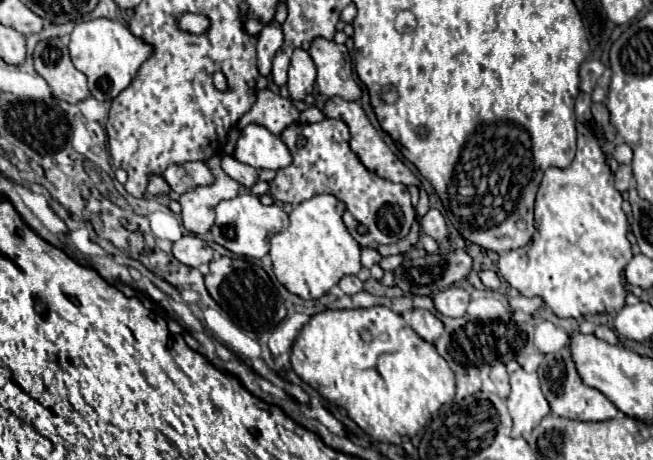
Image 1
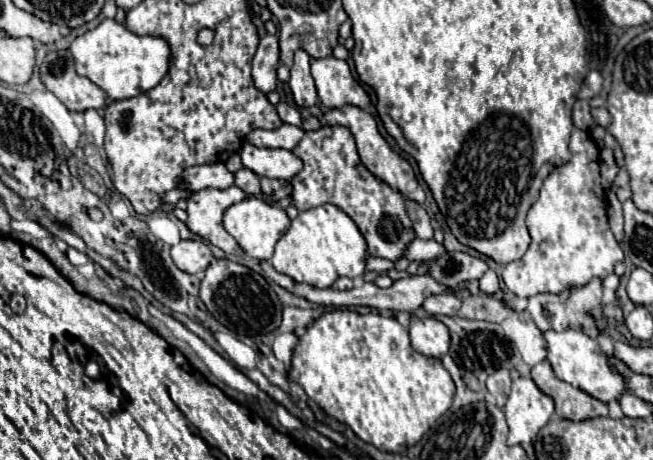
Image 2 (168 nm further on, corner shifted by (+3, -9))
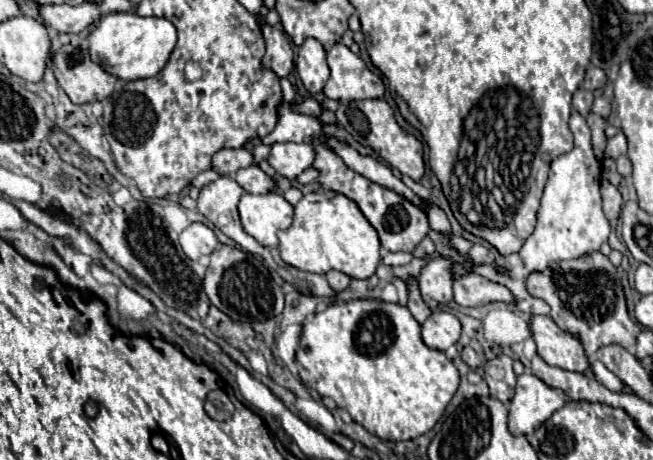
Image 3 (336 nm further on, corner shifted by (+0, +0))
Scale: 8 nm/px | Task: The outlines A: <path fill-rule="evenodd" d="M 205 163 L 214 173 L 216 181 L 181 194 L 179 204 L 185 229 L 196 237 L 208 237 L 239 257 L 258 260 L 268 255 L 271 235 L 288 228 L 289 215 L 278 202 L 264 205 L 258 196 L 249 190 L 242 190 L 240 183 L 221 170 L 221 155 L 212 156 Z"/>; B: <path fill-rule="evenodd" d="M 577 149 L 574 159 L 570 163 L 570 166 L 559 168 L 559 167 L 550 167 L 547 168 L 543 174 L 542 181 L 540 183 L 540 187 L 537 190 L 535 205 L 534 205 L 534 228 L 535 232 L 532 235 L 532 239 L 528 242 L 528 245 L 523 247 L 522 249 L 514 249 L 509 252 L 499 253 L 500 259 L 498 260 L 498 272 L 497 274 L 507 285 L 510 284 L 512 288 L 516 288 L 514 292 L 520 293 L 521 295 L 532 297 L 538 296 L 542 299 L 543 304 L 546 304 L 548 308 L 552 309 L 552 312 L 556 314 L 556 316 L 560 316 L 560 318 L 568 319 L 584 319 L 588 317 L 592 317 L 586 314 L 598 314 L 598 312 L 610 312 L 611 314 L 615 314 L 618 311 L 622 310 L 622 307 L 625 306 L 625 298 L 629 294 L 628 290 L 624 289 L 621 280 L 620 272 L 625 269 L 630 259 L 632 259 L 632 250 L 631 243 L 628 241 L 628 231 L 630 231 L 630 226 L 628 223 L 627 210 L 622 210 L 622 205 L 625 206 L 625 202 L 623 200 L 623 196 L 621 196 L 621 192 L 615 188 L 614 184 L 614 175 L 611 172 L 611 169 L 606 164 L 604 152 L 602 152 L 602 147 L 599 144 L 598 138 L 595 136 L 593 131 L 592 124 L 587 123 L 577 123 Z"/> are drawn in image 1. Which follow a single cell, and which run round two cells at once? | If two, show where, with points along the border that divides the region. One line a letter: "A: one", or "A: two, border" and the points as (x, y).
A: two, border (242, 190), (231, 198), (222, 199), (215, 206), (214, 223), (208, 232), (208, 236)
B: one

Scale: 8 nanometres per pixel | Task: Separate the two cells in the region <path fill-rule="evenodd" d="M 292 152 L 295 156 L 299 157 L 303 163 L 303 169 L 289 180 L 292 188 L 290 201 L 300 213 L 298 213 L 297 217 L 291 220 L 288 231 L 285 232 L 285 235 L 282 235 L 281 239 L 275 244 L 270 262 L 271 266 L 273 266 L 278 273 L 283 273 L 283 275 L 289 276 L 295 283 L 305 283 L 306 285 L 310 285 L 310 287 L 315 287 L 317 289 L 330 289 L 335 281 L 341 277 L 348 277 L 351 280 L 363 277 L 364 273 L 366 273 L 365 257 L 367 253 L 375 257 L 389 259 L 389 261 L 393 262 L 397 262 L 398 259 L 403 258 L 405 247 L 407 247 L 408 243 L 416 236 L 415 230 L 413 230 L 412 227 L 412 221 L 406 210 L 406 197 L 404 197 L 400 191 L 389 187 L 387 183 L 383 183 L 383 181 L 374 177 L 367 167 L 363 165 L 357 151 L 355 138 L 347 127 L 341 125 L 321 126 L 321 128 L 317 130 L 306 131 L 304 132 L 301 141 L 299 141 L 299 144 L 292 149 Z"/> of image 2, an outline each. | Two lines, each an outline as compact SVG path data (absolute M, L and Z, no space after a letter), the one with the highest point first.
M341 125L321 126L317 130L306 131L299 144L292 149L292 152L303 163L303 169L289 180L292 188L290 201L299 212L320 207L320 205L327 203L335 205L353 219L359 232L365 238L369 255L389 259L393 262L403 258L405 247L416 236L406 210L406 197L400 191L389 187L387 183L383 183L383 181L374 177L363 165L357 151L355 138L347 127Z
M327 203L307 211L300 211L297 217L291 220L288 231L275 244L270 262L278 273L289 276L295 283L305 283L317 289L330 289L341 277L348 277L351 280L363 277L366 273L366 254L367 243L353 219L339 207Z

